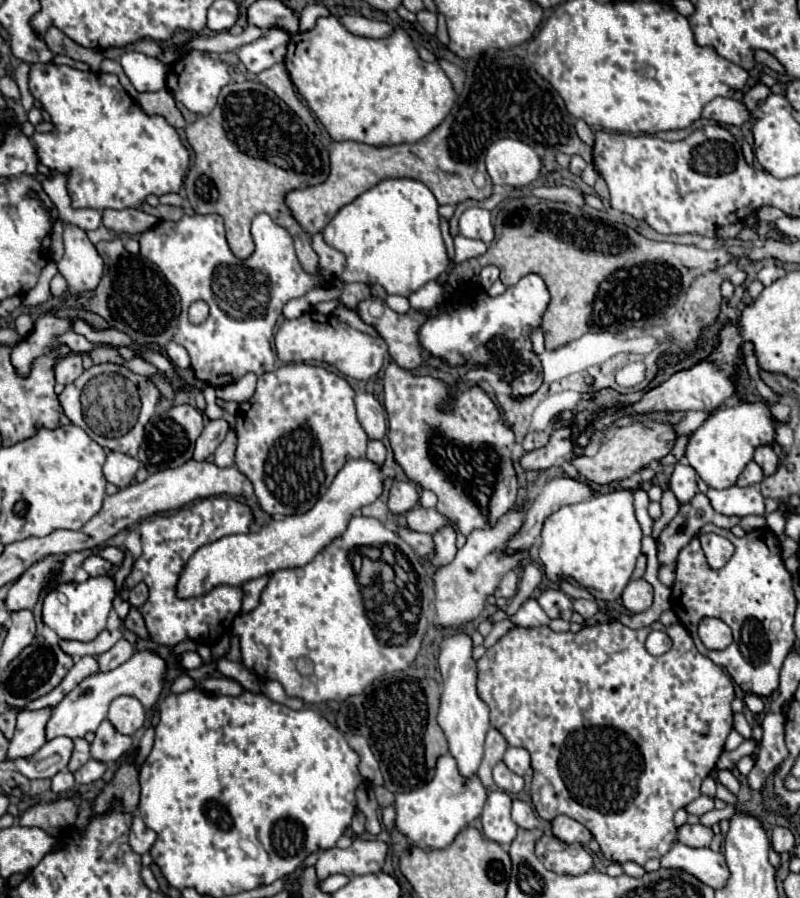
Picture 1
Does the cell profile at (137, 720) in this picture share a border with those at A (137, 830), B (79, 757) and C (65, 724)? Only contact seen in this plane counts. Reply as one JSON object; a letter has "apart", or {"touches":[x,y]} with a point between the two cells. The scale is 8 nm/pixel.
{"A":"apart","B":"apart","C":{"touches":[126,695]}}

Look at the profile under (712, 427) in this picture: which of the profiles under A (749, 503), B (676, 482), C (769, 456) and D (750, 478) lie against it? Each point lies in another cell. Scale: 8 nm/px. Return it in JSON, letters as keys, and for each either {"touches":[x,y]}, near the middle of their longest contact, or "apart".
{"A":{"touches":[722,488]},"B":{"touches":[693,468]},"C":{"touches":[761,446]},"D":{"touches":[743,470]}}

